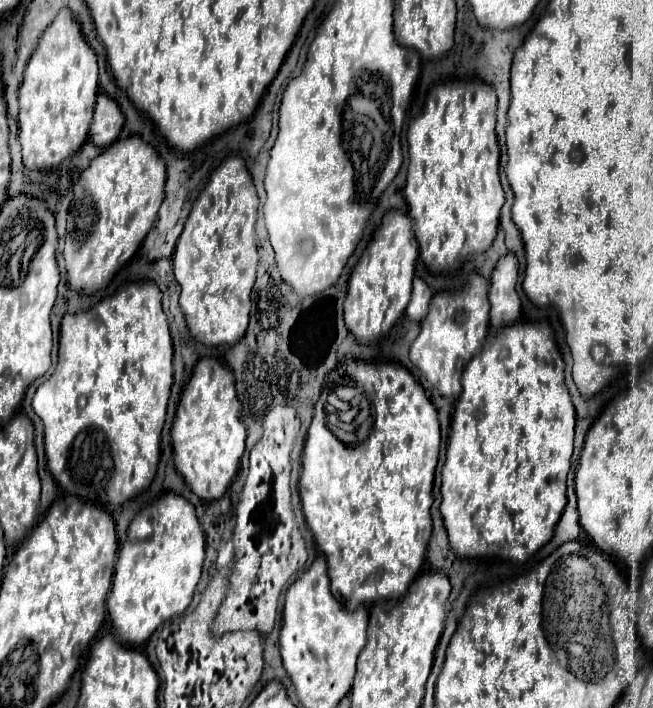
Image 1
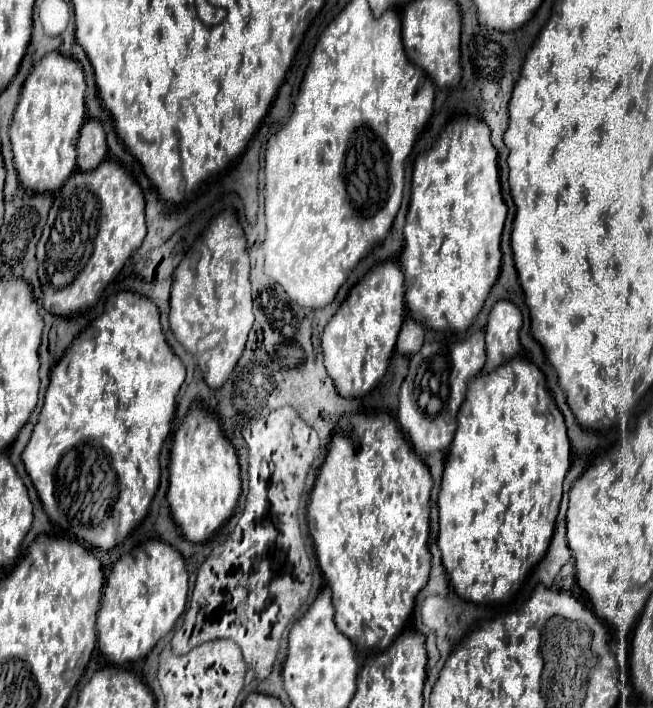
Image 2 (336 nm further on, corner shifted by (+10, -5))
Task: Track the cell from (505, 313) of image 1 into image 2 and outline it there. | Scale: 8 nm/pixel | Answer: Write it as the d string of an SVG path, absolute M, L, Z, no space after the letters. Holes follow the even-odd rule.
M496 301L486 325L486 371L496 369L496 365L502 365L520 353L520 327L522 315L518 307L510 301Z

